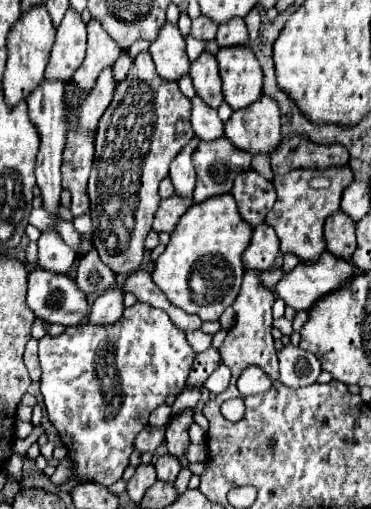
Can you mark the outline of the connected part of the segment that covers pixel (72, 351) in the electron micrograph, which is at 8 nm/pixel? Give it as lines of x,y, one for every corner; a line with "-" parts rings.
135,302
131,308
125,308
123,316
115,324
97,326
85,322
83,326
67,328
61,336
47,336
47,340
39,340
39,360
43,368
41,394
47,418
57,428
61,440
71,442
75,460
73,474
103,486
111,486
121,480
123,470
129,466
135,436
149,424
149,414
157,406
165,404
173,390
177,390
177,394
181,392
193,358
195,352
185,334
167,320
165,312
143,302

